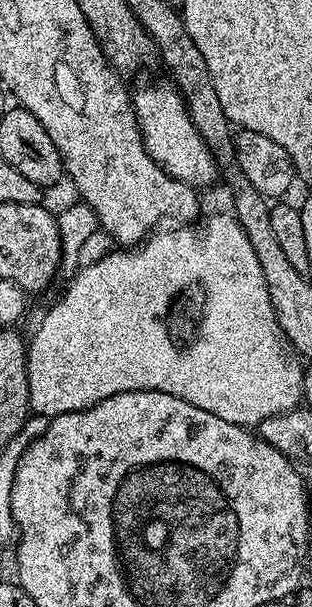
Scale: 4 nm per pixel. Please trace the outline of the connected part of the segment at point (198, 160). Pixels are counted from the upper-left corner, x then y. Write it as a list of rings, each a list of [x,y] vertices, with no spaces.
[[[173,84],[146,85],[138,90],[135,88],[132,100],[144,147],[169,177],[175,177],[186,185],[206,187],[219,176],[212,151],[202,141],[200,131],[196,131],[183,94]]]

